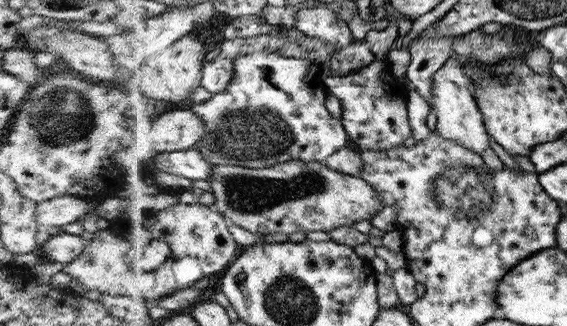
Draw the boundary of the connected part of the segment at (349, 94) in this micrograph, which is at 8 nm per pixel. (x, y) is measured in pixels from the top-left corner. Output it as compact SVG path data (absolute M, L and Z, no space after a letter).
M377 59L357 74L334 76L328 73L323 80L327 90L340 99L343 108L342 120L344 120L344 125L350 134L351 144L361 152L392 149L404 143L404 140L411 136L406 103L409 88L394 77L388 59Z

